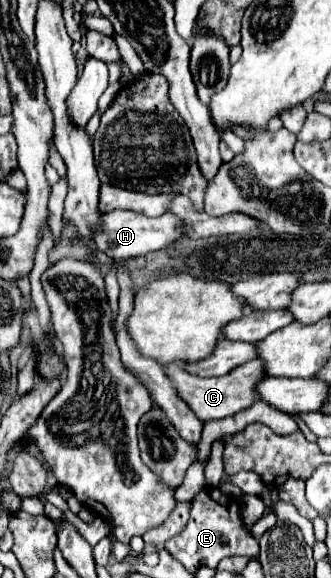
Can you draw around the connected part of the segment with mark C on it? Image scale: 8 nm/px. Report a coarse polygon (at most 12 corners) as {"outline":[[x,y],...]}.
{"outline":[[264,361],[222,377],[196,377],[180,363],[166,375],[198,419],[224,419],[260,399]]}

